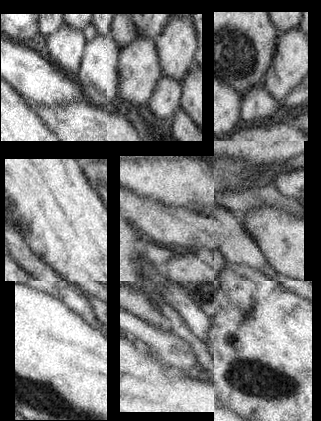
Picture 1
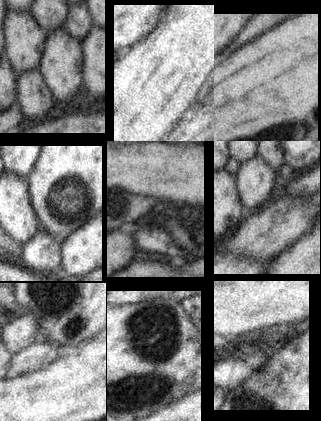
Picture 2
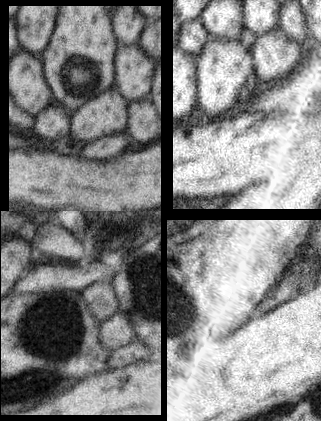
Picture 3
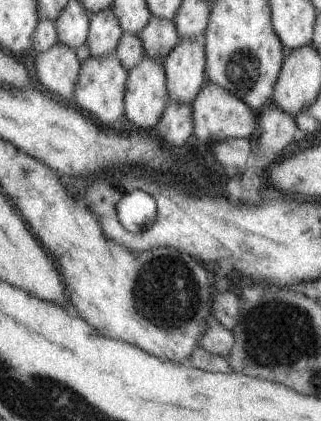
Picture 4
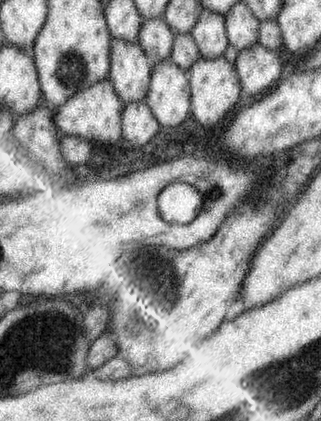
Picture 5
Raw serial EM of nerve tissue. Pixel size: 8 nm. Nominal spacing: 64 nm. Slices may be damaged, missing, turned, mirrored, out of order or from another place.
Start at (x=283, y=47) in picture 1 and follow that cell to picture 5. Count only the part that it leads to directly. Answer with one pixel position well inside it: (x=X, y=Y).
(x=13, y=77)

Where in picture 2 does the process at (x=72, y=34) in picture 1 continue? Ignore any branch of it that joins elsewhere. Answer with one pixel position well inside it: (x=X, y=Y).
(x=254, y=179)

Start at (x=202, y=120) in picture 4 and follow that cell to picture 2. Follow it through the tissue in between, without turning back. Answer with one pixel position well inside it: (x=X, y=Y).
(x=95, y=244)

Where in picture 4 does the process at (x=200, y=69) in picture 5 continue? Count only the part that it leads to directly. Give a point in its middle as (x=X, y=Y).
(x=101, y=85)

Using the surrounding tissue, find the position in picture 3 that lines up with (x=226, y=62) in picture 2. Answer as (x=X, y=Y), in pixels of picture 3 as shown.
(x=243, y=333)

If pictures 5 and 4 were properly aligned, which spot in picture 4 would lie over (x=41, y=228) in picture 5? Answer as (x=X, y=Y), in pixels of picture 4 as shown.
(x=287, y=223)

